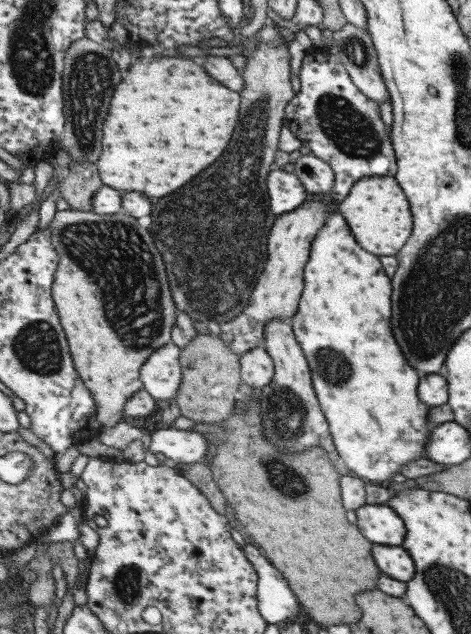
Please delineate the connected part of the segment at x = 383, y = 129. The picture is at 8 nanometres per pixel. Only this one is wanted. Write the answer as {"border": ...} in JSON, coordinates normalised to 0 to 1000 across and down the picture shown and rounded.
{"border":[[[699,77],[656,84],[635,125],[639,139],[607,169],[607,196],[660,241],[705,262],[713,273],[713,290],[701,309],[707,315],[726,319],[749,293],[777,279],[843,276],[841,233],[811,185],[807,162],[758,137],[715,84],[705,85]]]}

